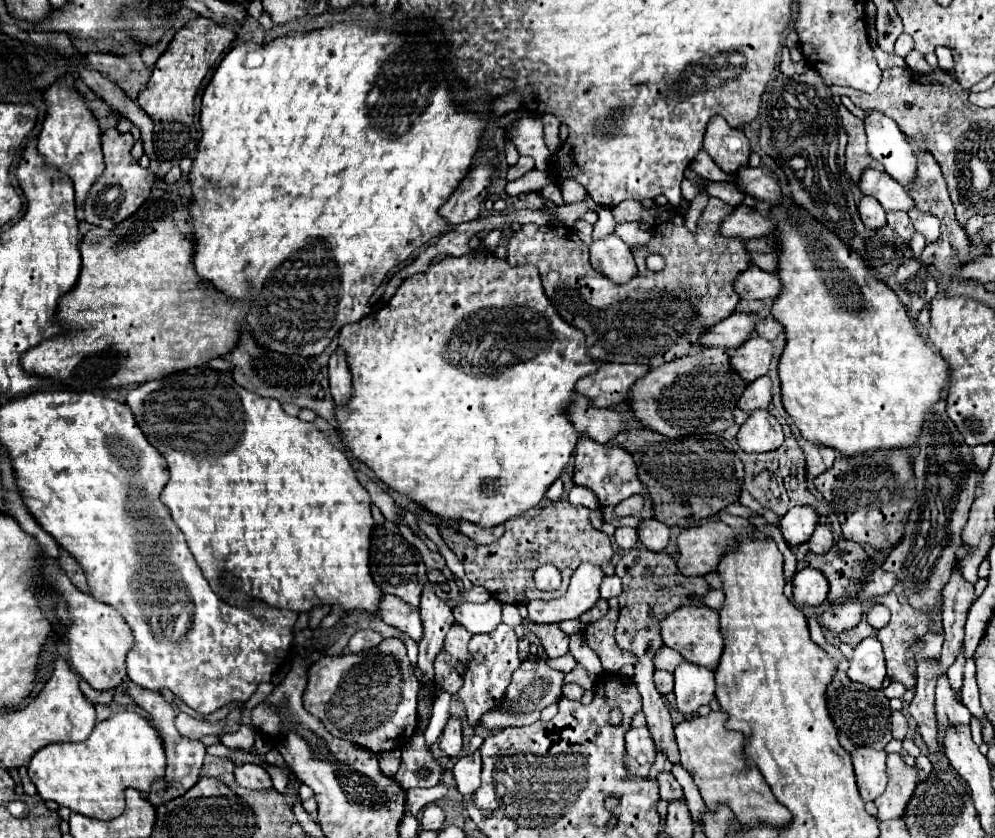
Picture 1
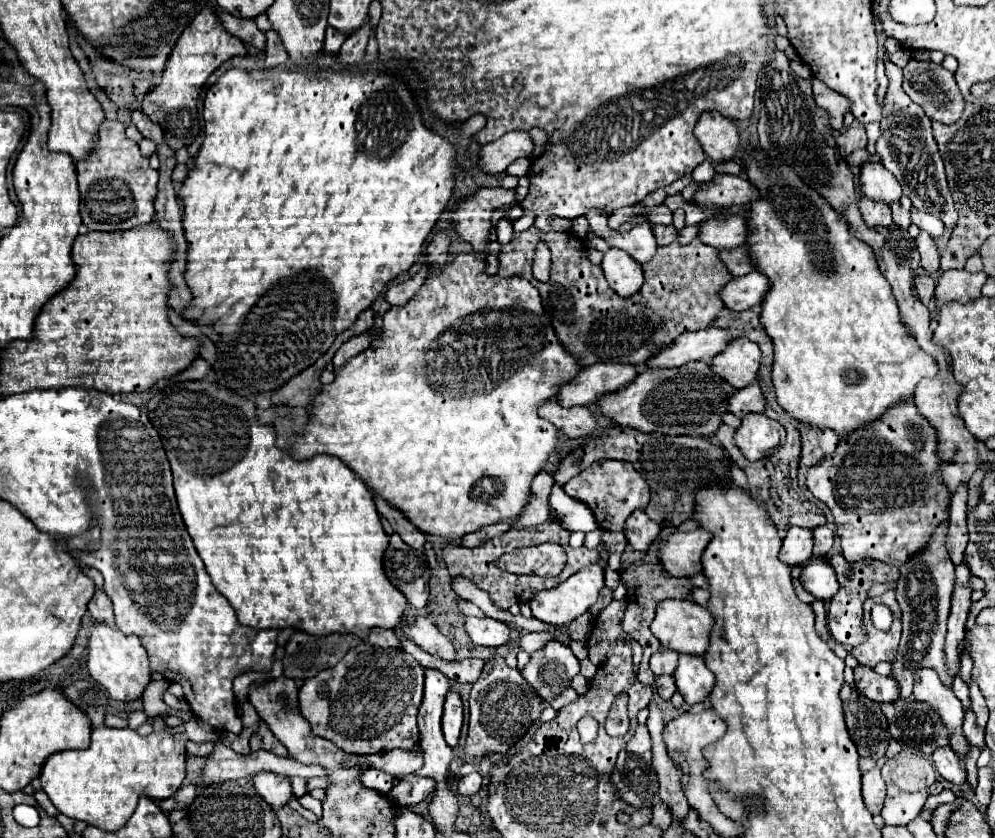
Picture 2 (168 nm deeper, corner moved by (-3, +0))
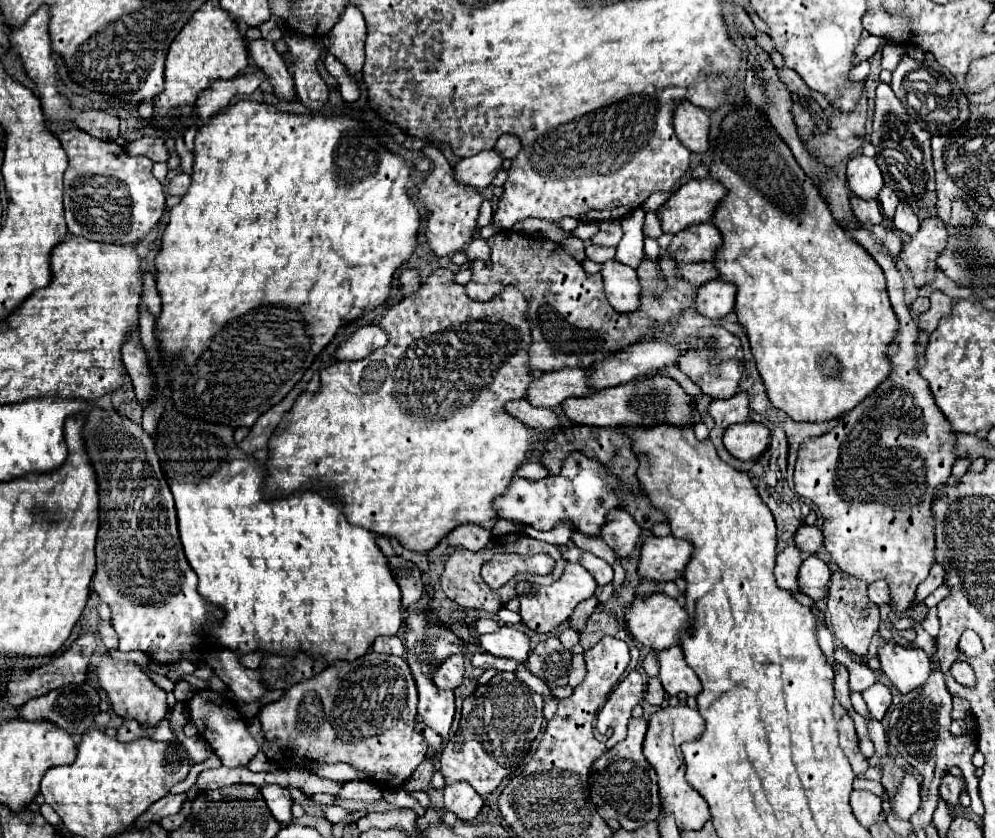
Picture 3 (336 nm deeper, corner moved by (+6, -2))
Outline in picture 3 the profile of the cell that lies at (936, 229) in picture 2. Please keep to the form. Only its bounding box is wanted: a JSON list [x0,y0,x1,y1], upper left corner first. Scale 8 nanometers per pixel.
[894,204,920,234]

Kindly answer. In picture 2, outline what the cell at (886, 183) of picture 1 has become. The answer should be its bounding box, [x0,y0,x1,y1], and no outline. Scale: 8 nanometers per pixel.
[859,162,901,204]

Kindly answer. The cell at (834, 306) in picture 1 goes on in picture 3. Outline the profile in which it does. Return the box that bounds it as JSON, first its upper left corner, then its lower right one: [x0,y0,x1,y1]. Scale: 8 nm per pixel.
[710,104,898,422]

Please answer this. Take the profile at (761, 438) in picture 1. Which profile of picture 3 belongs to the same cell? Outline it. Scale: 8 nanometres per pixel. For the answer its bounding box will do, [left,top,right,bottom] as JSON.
[724,422,770,460]

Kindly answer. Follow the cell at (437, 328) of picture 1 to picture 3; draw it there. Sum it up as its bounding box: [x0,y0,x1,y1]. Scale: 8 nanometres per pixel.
[264,268,534,552]

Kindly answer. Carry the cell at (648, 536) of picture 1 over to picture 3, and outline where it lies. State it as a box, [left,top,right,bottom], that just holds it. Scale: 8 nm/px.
[600,510,640,556]

